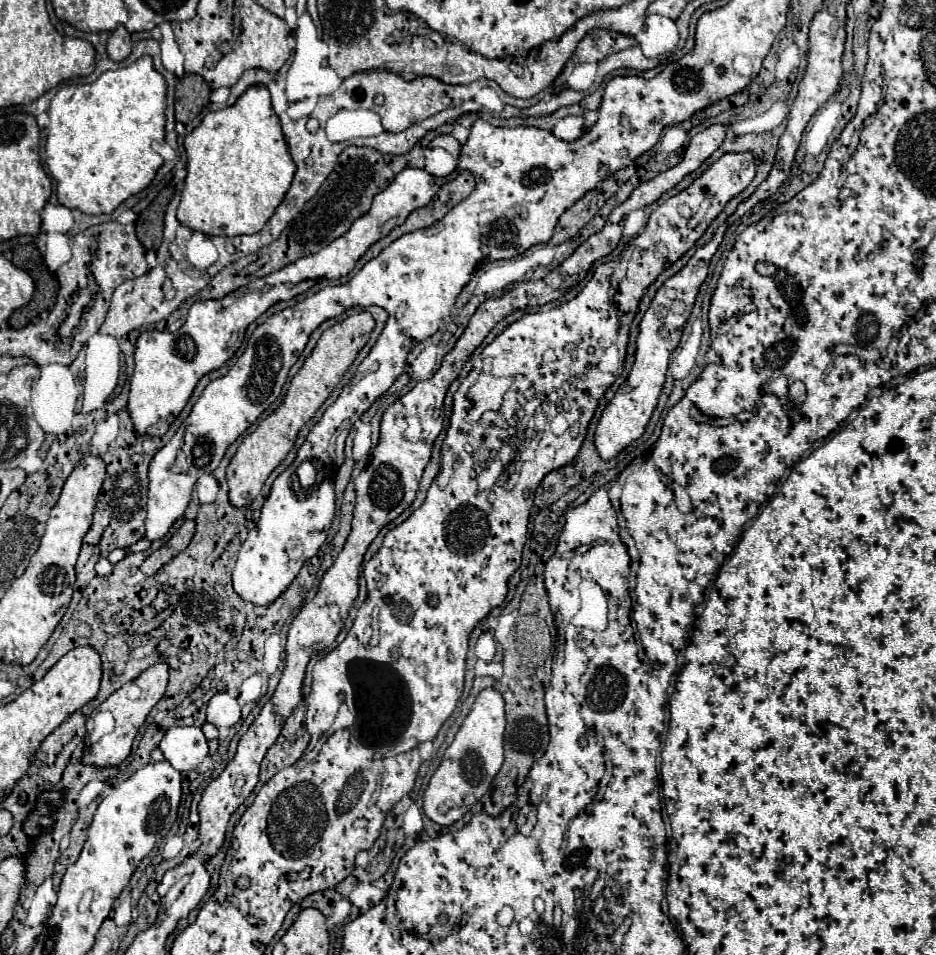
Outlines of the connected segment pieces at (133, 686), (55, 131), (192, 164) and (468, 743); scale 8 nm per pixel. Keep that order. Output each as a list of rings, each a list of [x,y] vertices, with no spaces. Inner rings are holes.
[[[156,663],[150,669],[146,669],[140,677],[136,677],[134,681],[128,681],[114,695],[110,695],[96,711],[110,711],[114,715],[116,727],[110,735],[104,735],[96,743],[92,743],[90,737],[86,737],[82,763],[84,765],[94,765],[94,767],[118,767],[120,763],[124,763],[126,757],[132,751],[134,737],[136,737],[138,729],[142,727],[142,723],[146,721],[150,709],[164,697],[166,685],[168,685],[168,665],[166,663]]]
[[[140,57],[128,67],[106,71],[94,83],[62,85],[50,103],[48,117],[46,165],[58,183],[58,201],[68,209],[78,209],[86,215],[110,215],[128,197],[146,189],[162,167],[162,157],[152,151],[152,143],[164,143],[166,81],[154,69],[152,57]]]
[[[262,85],[250,87],[236,101],[236,105],[208,113],[204,121],[184,139],[184,147],[188,155],[188,175],[176,217],[184,227],[200,231],[208,237],[236,237],[258,233],[282,203],[296,171],[280,129],[280,121],[270,105],[270,93]]]
[[[484,689],[476,697],[476,703],[466,715],[452,745],[446,749],[440,767],[432,775],[428,789],[424,791],[424,813],[434,823],[448,827],[462,819],[464,813],[468,813],[490,789],[490,783],[504,761],[504,727],[506,719],[502,695],[494,689]]]

